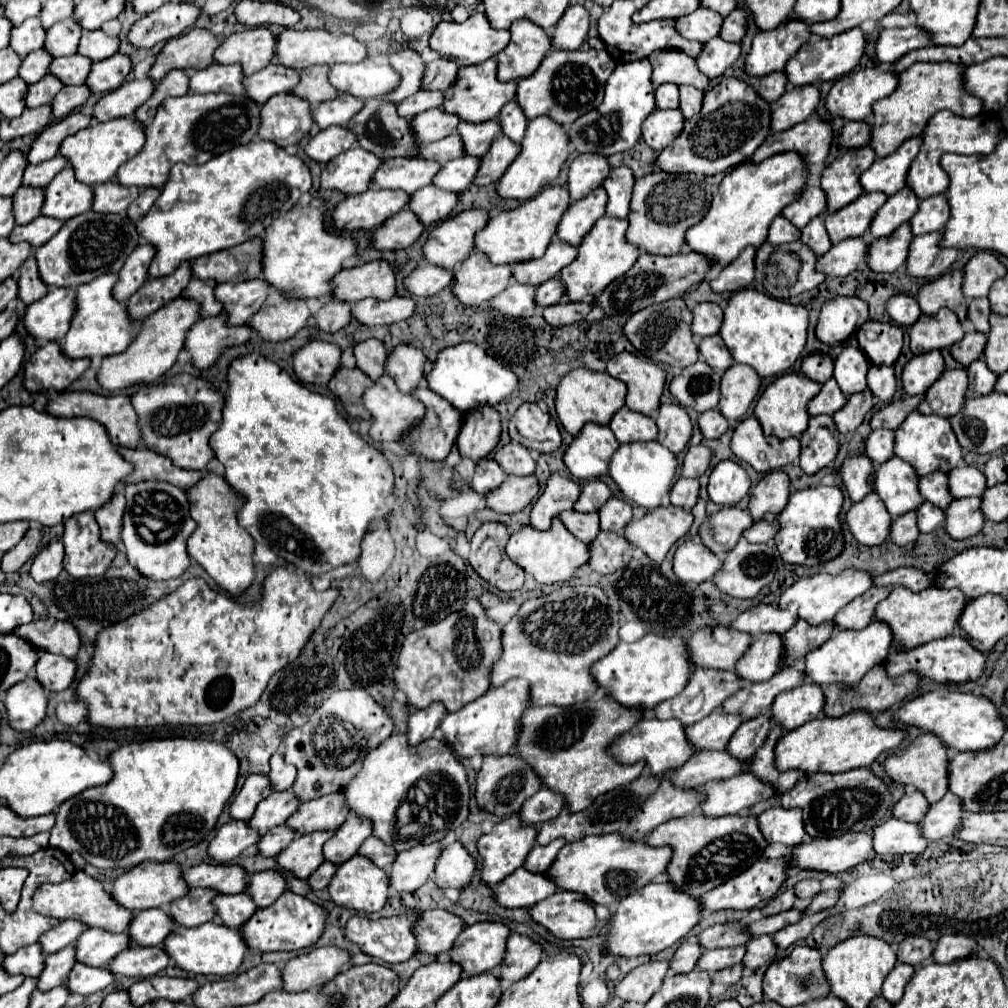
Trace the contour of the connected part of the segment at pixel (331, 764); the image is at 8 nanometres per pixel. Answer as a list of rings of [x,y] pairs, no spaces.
[[[366,689],[332,693],[302,725],[292,729],[282,741],[286,763],[294,763],[298,777],[292,791],[300,801],[310,801],[328,793],[342,791],[362,769],[364,757],[394,731],[394,721]]]

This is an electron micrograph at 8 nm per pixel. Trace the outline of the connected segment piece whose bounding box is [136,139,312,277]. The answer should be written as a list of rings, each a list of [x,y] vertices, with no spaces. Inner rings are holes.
[[[264,139],[238,145],[204,165],[174,165],[162,195],[144,219],[136,223],[140,237],[156,247],[156,257],[148,271],[150,277],[166,277],[184,261],[194,261],[262,235],[310,187],[312,175],[304,161]]]

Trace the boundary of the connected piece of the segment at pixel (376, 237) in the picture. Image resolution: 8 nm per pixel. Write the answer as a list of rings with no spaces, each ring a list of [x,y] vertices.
[[[402,209],[396,217],[390,217],[382,227],[378,227],[372,235],[372,243],[376,249],[406,249],[418,241],[418,237],[424,233],[424,223],[418,219],[418,215],[410,209]]]

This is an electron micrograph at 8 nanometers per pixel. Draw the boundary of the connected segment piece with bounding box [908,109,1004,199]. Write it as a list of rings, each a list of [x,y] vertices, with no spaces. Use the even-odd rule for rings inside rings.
[[[940,111],[936,113],[924,133],[922,133],[922,147],[920,153],[916,155],[916,159],[912,161],[912,167],[908,171],[908,185],[912,187],[912,191],[920,197],[932,197],[938,193],[946,193],[948,189],[948,173],[944,173],[942,165],[940,165],[940,157],[944,153],[962,153],[962,155],[988,155],[996,149],[998,141],[1004,137],[1004,127],[998,119],[998,115],[994,113],[980,113],[976,117],[962,117],[950,111]]]

